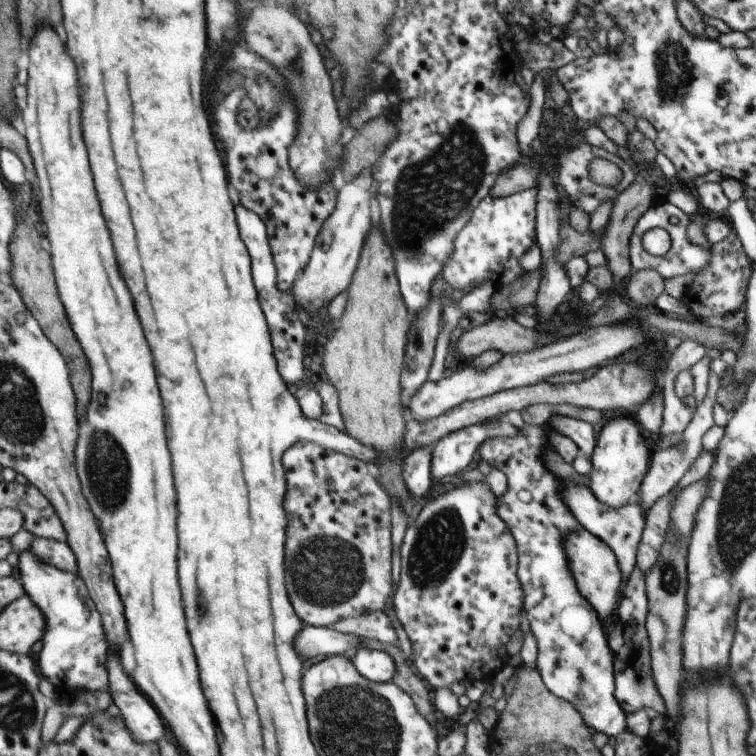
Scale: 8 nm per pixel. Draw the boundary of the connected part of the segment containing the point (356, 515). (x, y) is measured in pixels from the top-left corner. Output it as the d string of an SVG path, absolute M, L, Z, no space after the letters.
M301 441L297 446L287 450L287 458L283 458L283 466L287 466L287 514L291 514L291 526L287 526L287 590L291 590L291 602L295 602L295 614L303 618L305 624L329 627L343 618L361 616L383 610L389 594L391 594L391 542L389 542L389 498L381 492L381 484L367 472L362 459L351 458L333 450L319 446L315 442Z

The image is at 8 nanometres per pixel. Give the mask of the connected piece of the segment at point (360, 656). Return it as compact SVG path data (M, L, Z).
M359 647L350 653L349 657L363 678L371 682L384 683L394 678L396 663L385 652Z

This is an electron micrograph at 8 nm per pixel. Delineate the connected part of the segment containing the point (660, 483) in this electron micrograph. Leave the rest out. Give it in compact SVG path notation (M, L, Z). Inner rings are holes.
M714 358L709 362L705 398L696 403L695 416L691 418L691 422L682 430L681 440L668 449L656 450L654 457L651 458L650 472L646 474L645 480L642 481L642 488L639 489L639 498L636 499L637 506L641 506L645 514L647 514L649 507L655 504L655 500L665 496L674 487L674 484L679 482L681 476L687 472L687 468L701 452L701 438L714 425L711 408L716 403L718 388L727 380L725 375L726 367L726 363L719 358Z

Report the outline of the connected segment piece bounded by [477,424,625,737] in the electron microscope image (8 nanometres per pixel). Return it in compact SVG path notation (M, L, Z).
M549 424L530 425L513 438L485 439L477 452L480 460L506 476L506 490L497 498L498 516L519 542L519 582L523 582L523 611L529 632L535 637L534 666L551 694L576 707L591 730L617 737L625 722L623 707L613 696L613 654L594 607L577 589L566 554L566 537L581 527L564 498L559 498L557 480L543 472L539 462L541 450L552 449L547 435L551 430Z

